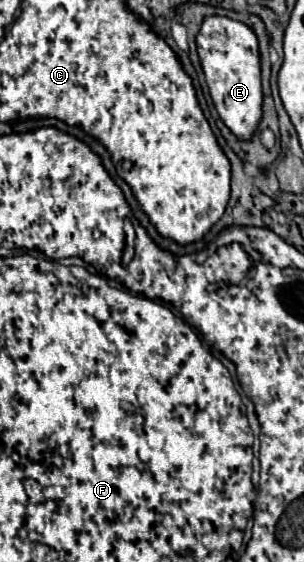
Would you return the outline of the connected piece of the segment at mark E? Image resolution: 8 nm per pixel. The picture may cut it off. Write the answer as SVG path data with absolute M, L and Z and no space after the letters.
M207 17L203 21L201 35L196 39L196 45L211 99L223 123L235 135L247 139L255 131L257 121L261 119L261 97L263 97L259 49L255 33L239 21L227 17Z

